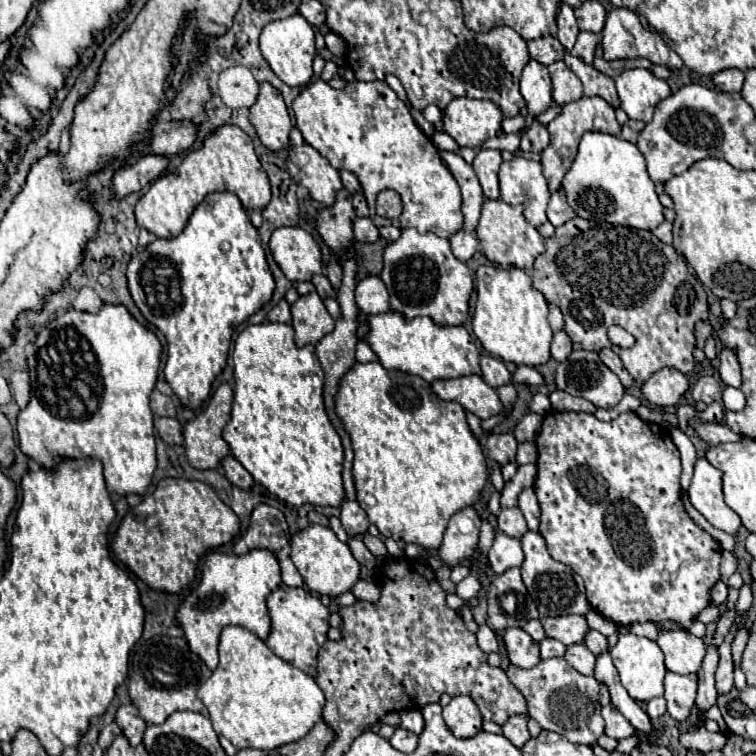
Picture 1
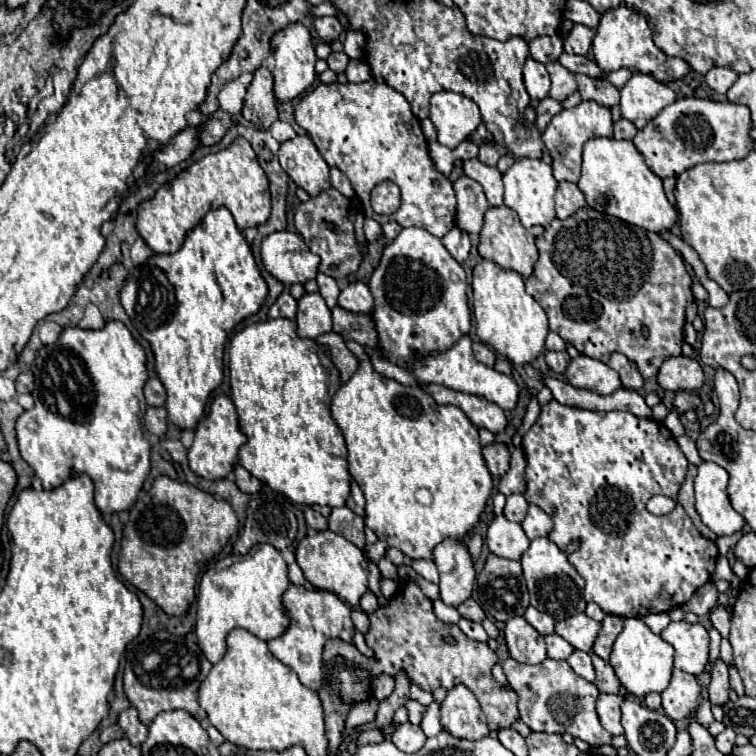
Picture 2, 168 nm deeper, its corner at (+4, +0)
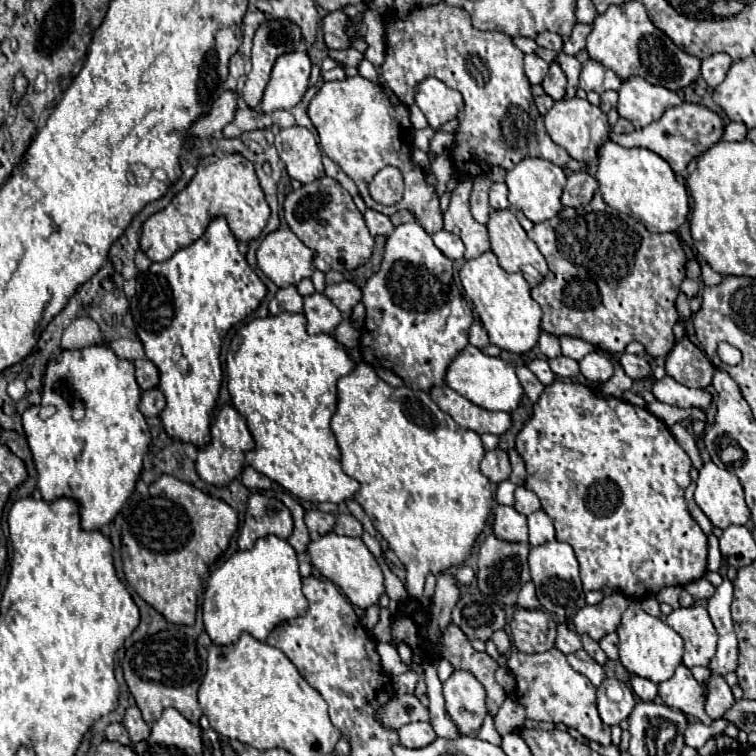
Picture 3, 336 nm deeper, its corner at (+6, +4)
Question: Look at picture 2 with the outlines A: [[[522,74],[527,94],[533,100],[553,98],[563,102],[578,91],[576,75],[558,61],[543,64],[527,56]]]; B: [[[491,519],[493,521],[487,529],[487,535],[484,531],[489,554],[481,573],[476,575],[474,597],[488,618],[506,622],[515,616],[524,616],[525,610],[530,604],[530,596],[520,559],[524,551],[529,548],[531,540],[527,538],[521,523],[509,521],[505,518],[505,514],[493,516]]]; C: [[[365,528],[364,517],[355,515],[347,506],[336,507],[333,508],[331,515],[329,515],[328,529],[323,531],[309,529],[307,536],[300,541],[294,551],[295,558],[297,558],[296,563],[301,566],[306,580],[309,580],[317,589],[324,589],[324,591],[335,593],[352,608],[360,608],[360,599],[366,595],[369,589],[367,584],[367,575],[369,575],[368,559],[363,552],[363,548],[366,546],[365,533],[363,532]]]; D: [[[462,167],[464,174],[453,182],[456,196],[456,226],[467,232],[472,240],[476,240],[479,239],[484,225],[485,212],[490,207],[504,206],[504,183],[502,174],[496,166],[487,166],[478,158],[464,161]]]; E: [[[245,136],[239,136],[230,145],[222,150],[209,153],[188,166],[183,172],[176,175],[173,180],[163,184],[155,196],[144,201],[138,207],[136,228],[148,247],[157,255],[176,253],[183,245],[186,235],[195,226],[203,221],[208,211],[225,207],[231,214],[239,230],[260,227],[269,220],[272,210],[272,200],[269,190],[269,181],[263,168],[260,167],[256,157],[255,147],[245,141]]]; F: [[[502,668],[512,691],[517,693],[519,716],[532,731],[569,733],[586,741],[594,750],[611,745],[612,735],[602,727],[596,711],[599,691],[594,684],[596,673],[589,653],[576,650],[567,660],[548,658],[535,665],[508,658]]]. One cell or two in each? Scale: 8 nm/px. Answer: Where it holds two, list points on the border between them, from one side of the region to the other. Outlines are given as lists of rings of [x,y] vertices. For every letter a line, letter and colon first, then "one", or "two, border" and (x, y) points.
A: two, border (546, 64), (545, 68), (550, 81), (548, 97)
B: two, border (489, 552), (504, 558), (519, 561)
C: two, border (328, 528), (341, 534), (362, 550)
D: two, border (463, 174), (473, 178), (480, 185), (490, 206)
E: one
F: two, border (567, 660), (566, 662), (576, 674), (593, 683)

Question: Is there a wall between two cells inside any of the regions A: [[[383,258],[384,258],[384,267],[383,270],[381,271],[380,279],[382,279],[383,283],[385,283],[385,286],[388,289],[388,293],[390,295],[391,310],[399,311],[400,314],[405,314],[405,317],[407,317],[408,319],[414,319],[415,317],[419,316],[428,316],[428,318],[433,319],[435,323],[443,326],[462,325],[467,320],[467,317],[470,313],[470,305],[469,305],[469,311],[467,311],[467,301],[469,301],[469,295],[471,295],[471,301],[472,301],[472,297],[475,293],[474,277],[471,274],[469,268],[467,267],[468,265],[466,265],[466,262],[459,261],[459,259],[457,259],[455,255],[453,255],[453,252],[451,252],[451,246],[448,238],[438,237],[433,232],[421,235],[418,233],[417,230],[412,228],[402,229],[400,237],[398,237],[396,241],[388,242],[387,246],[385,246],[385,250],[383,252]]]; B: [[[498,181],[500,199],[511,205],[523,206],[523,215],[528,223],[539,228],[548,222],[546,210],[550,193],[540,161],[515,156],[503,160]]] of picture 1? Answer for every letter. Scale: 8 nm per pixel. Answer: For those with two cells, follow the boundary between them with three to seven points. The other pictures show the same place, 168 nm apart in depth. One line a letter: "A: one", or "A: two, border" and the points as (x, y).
A: one
B: one

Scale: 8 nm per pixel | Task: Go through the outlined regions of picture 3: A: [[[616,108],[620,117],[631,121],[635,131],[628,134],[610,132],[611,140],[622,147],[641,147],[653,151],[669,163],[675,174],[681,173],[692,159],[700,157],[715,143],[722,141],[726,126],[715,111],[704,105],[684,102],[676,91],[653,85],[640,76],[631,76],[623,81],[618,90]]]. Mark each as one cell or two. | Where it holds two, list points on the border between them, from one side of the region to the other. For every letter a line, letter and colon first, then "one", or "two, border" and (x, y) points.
A: two, border (683, 102), (669, 106), (658, 118), (635, 130)

